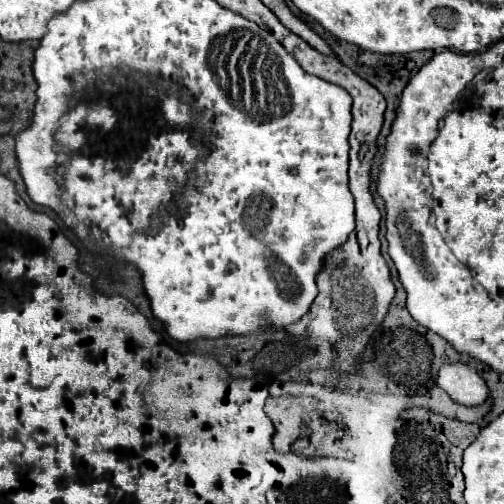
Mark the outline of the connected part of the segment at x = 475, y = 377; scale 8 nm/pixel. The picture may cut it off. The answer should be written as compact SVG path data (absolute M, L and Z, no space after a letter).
M464 362L442 366L438 372L438 386L444 388L452 396L452 400L464 406L476 406L490 394L480 374Z

